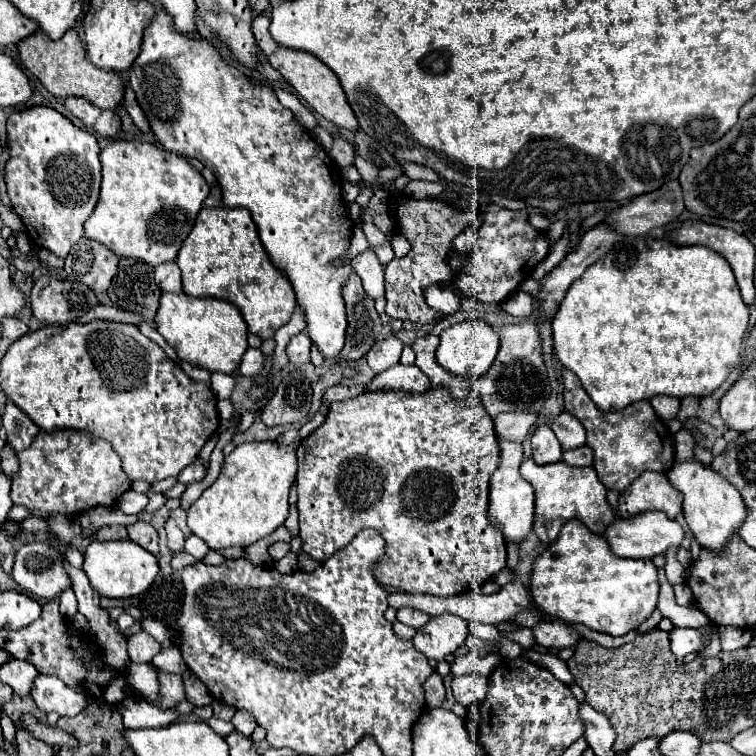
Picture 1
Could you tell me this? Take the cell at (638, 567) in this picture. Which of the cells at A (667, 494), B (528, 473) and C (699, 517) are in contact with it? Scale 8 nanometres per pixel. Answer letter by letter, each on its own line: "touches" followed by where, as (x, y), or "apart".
A: apart
B: touches (582, 523)
C: apart

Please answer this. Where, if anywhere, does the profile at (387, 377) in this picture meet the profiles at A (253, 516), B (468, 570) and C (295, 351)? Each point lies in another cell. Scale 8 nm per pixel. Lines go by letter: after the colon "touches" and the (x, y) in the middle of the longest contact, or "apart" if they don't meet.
A: apart
B: touches (398, 389)
C: apart

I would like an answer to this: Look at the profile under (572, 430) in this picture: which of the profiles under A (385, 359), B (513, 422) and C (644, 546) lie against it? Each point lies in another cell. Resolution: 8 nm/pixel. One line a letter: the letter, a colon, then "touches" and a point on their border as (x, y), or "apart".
A: apart
B: apart
C: apart

